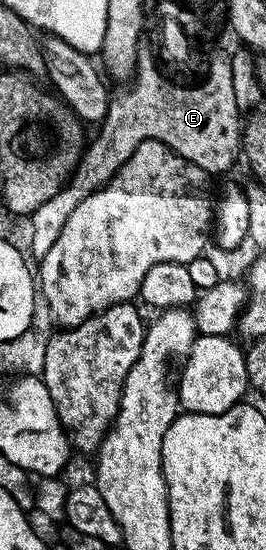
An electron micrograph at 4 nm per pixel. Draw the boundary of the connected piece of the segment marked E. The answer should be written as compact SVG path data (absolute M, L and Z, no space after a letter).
M215 53L213 78L209 78L209 82L205 86L201 86L201 90L177 90L177 86L169 86L169 82L161 82L161 78L157 78L157 74L153 74L153 62L149 62L149 54L137 54L137 69L135 77L128 87L130 90L126 94L119 95L118 98L116 95L110 101L109 115L104 122L100 123L98 129L101 131L94 138L92 135L91 141L85 147L85 154L82 156L81 162L69 175L68 182L62 186L59 192L55 192L55 196L51 196L51 200L47 200L47 204L43 204L43 208L39 208L31 215L34 259L45 258L47 252L51 252L51 244L55 244L55 240L59 240L59 232L63 228L63 224L67 224L67 216L71 216L71 212L75 212L75 208L79 208L79 204L83 204L83 200L87 200L87 196L91 196L91 192L95 192L100 186L106 186L119 172L121 165L131 156L131 152L135 152L135 148L139 148L139 144L143 140L150 138L167 144L175 152L179 152L179 156L191 160L191 164L203 168L211 176L217 176L224 170L232 168L233 161L239 158L243 114L235 104L235 84L231 80L229 60L228 53Z

